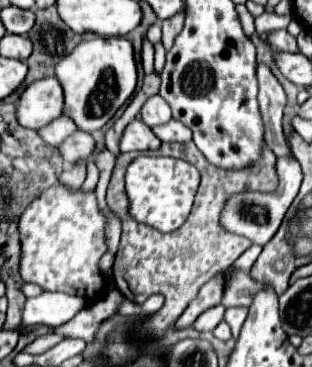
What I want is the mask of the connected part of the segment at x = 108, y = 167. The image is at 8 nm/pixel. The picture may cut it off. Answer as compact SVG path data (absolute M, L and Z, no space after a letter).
M101 149L95 155L95 165L99 169L99 181L109 183L109 177L111 177L111 171L113 171L113 165L115 165L115 155L109 149Z

